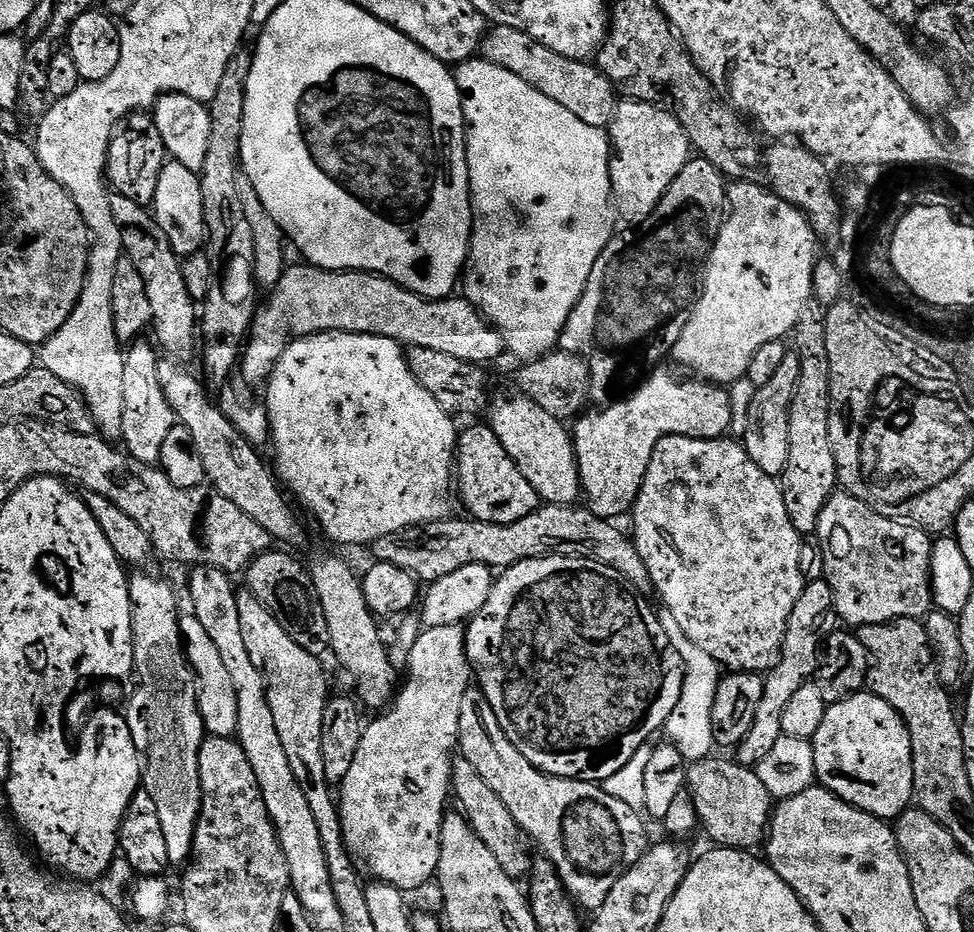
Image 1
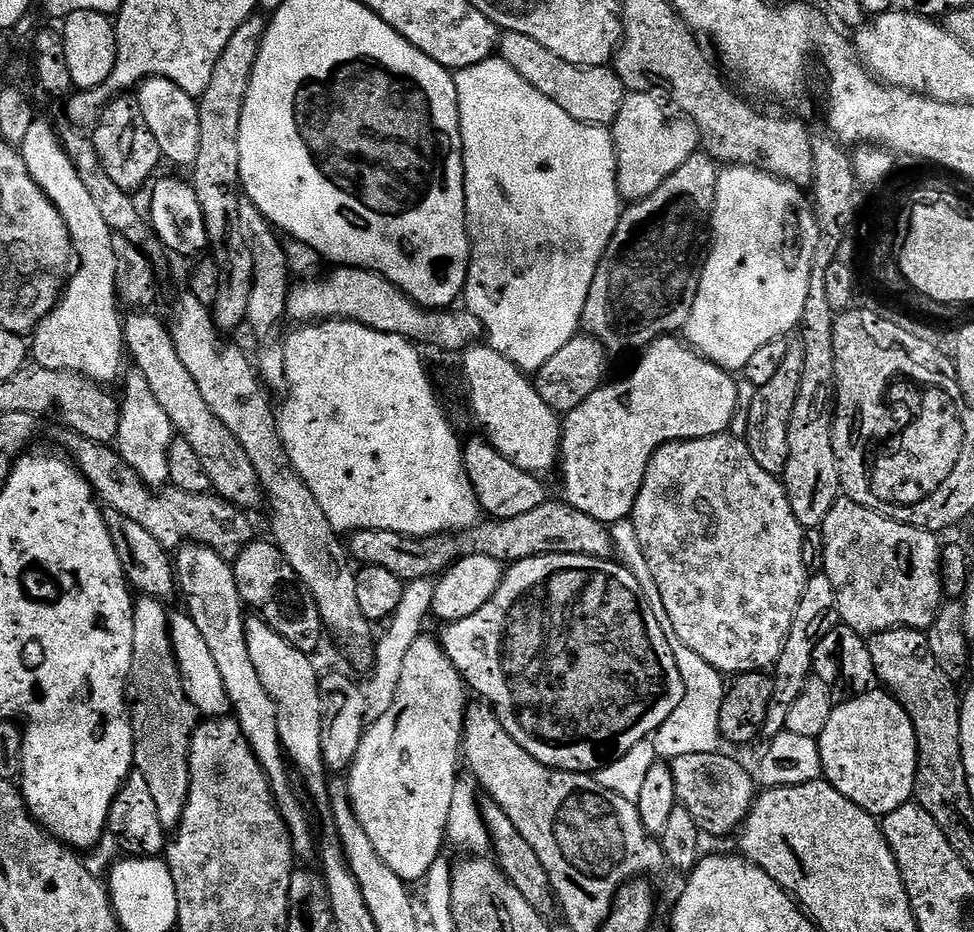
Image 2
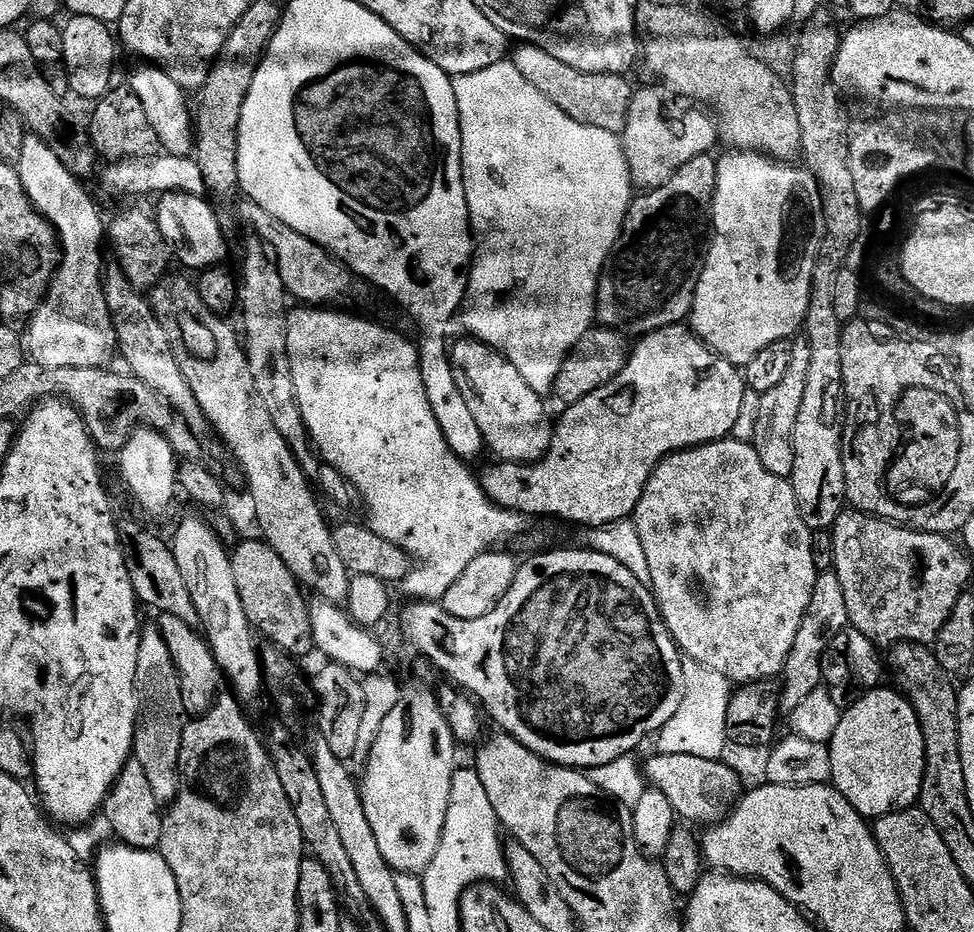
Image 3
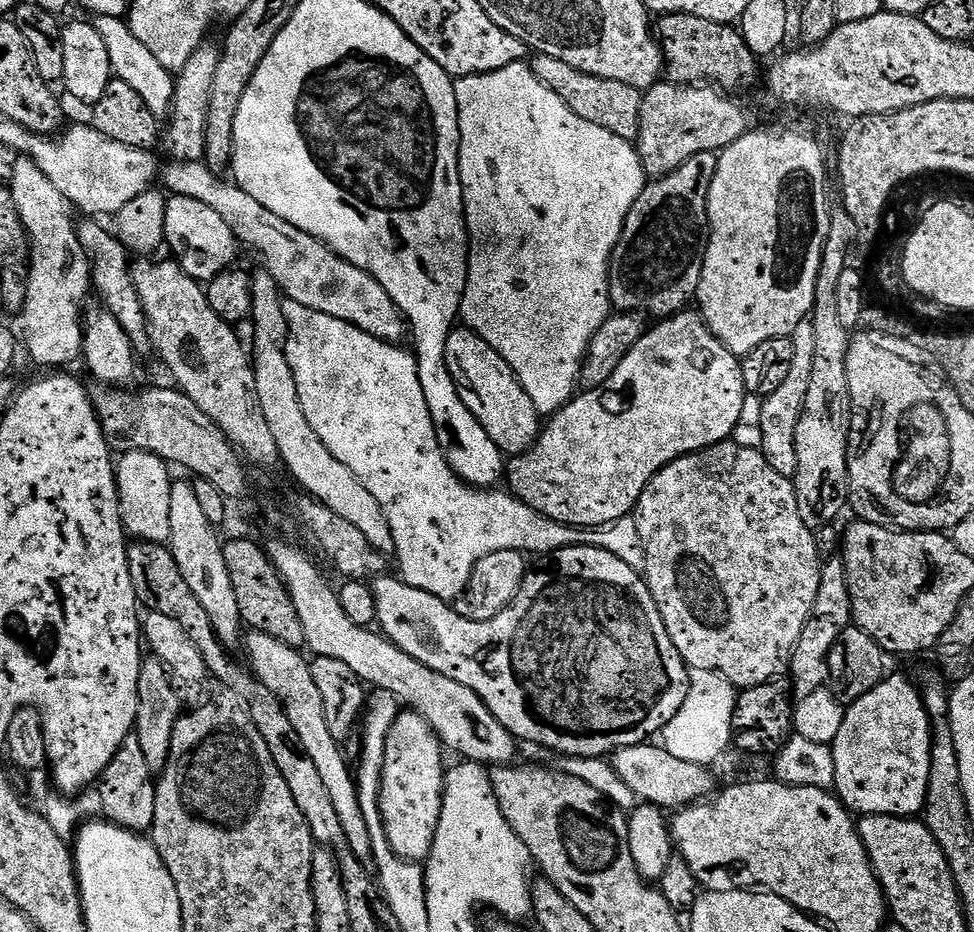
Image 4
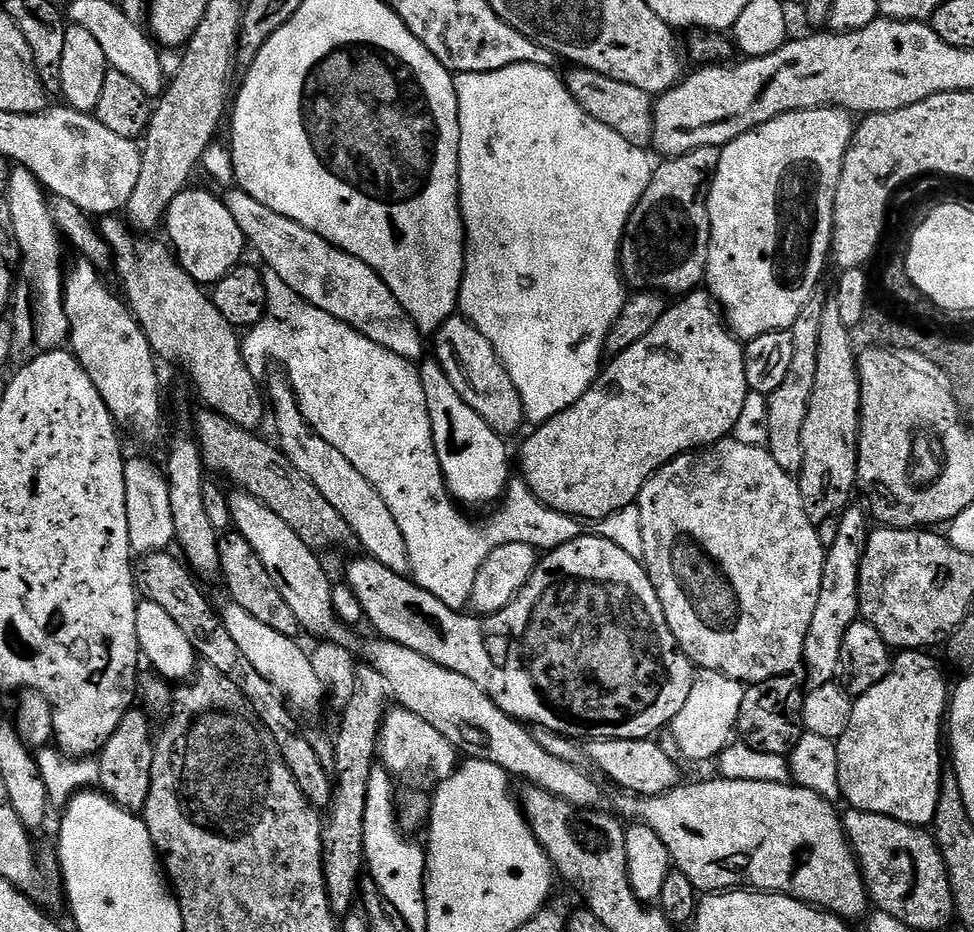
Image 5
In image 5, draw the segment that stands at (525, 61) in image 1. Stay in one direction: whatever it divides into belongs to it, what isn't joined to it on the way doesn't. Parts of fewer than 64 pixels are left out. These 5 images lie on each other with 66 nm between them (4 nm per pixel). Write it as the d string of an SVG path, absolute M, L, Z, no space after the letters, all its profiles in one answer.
M575 66L567 69L568 76L563 77L564 85L570 90L574 102L590 114L590 118L598 118L602 126L610 126L614 134L622 134L626 142L634 146L647 149L652 142L654 134L654 97L646 90L638 90L638 86L626 86L626 82L614 82L614 78L606 78L589 68L577 68Z

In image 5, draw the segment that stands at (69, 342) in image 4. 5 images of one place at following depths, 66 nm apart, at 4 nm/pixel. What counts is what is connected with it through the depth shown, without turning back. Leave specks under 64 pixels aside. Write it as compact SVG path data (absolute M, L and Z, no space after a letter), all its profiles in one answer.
M19 166L13 167L12 177L8 183L6 199L10 206L10 218L12 219L11 235L16 236L16 244L20 247L20 252L24 255L24 276L23 279L31 287L32 312L35 316L36 337L35 347L40 350L60 350L69 343L70 333L68 330L68 318L64 309L64 278L66 275L66 263L64 264L65 241L60 235L60 230L52 211L48 208L48 196L43 184L37 180L30 170Z

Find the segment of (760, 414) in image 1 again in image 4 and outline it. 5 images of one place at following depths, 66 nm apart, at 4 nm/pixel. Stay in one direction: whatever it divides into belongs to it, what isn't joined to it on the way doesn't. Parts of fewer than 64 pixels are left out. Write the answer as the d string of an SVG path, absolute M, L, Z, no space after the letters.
M811 319L798 322L792 331L791 342L794 346L794 358L790 365L788 377L774 390L774 394L763 397L762 406L762 446L766 462L778 470L778 474L792 478L798 470L798 446L796 431L798 418L802 418L802 406L806 402L806 393L810 391L810 377L814 370L814 326Z

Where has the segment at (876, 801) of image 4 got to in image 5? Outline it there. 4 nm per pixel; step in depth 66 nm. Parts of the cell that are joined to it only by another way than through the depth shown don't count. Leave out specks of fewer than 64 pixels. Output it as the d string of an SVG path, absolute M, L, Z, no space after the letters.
M904 650L892 661L892 669L878 682L878 686L870 686L866 694L855 697L850 714L850 726L846 726L846 734L842 734L836 741L838 750L838 782L840 783L841 797L846 801L847 807L858 812L869 812L870 814L882 814L894 818L898 822L912 824L916 828L924 828L931 825L936 818L938 810L938 798L940 797L940 727L943 729L946 724L946 709L950 704L950 684L944 681L944 676L940 673L940 668L931 660L929 653L924 650Z

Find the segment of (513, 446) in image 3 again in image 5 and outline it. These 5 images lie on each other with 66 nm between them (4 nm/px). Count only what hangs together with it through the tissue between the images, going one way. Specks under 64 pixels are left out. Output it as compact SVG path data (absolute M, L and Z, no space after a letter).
M460 314L449 318L434 334L434 340L434 359L442 366L446 378L450 378L450 386L462 394L462 402L466 402L470 410L477 412L501 436L511 437L511 432L518 431L520 424L525 423L524 407L494 346L490 346L486 337Z

